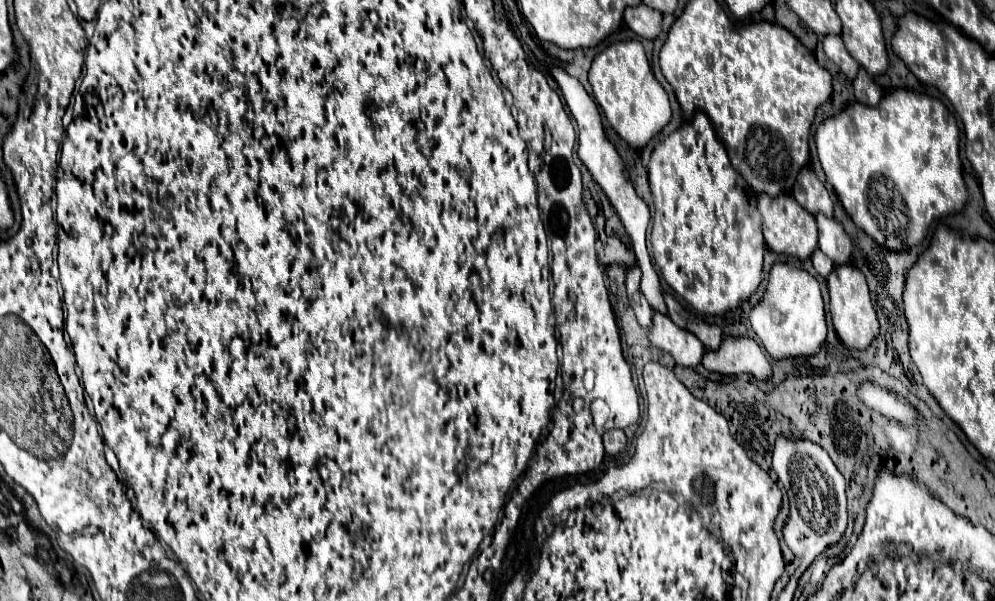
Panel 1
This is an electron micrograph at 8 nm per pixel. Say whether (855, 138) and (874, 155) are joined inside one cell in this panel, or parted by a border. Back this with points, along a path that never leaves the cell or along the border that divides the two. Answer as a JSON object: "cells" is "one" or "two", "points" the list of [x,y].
{"cells":"one","points":[[876,153]]}

